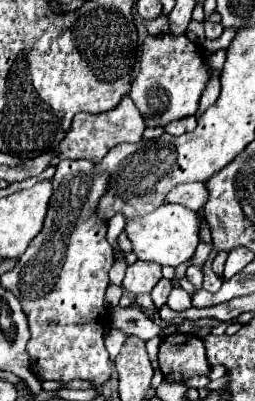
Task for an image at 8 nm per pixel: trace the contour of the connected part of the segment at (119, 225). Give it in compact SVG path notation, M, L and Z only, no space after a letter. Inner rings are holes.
M118 213L118 215L114 215L110 221L108 221L108 241L112 243L112 247L118 251L118 245L116 245L116 239L118 239L118 235L124 231L124 223L126 223L126 219Z

